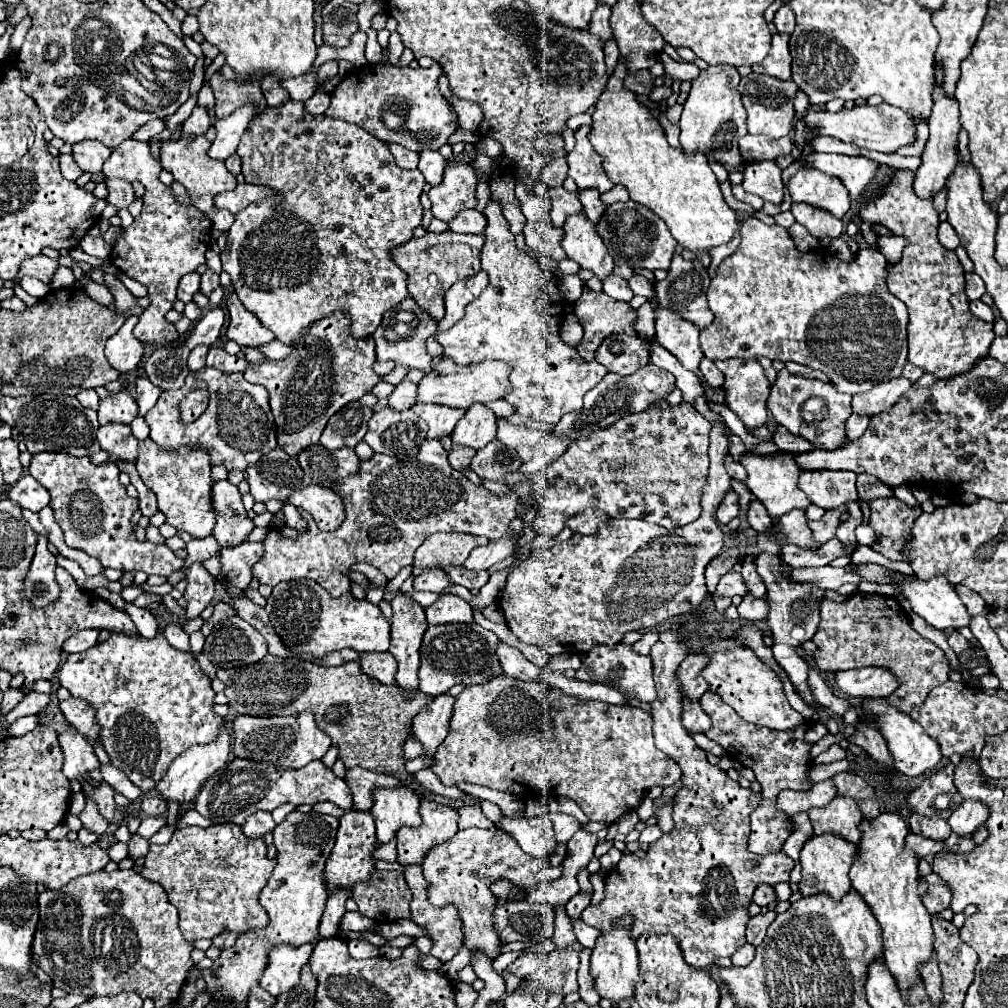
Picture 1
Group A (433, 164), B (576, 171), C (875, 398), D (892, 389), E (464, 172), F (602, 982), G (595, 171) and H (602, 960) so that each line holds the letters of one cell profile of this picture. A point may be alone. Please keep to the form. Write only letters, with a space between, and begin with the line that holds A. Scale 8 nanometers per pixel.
A
B G
C D
E
F H

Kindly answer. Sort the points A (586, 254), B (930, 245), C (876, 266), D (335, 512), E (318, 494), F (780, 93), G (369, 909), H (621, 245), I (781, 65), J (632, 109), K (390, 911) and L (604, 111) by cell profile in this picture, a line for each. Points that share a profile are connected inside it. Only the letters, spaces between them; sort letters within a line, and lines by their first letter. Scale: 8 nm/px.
A
B
C
D E
F
G K
H
I
J L

